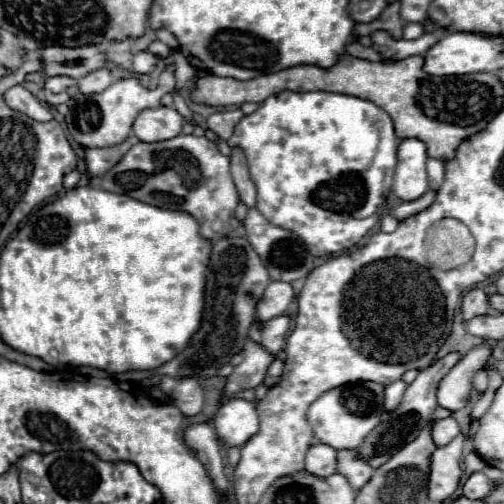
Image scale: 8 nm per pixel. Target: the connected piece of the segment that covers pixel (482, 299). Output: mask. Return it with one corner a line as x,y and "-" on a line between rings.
471,289
463,297
463,319
473,319
477,315
485,315
489,311
489,299
483,289

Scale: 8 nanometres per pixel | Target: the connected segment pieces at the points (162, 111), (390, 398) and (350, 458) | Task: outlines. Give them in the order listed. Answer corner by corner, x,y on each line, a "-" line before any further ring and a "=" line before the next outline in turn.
161,105
155,109
141,111
133,123
133,133
145,143
165,141
165,139
173,139
181,133
183,121
185,119
173,107
=
395,381
395,383
391,383
391,385
385,387
385,409
387,411
395,411
397,409
397,405
399,405
405,389
407,389
405,381
=
339,451
337,457
337,471
345,475
345,479
349,479
349,485
353,489
361,489
373,477
373,469
365,461
357,459
357,451

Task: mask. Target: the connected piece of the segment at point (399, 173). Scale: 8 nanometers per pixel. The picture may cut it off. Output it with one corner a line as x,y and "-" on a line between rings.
403,139
397,151
397,167
393,175
393,193
401,201
419,199
427,189
427,147
419,139

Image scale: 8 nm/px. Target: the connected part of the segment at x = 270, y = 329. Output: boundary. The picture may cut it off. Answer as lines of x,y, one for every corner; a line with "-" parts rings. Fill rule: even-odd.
277,315
269,319
269,323
263,325
261,329
261,343
267,351
277,355
285,347
285,339
291,327
291,317
289,315

